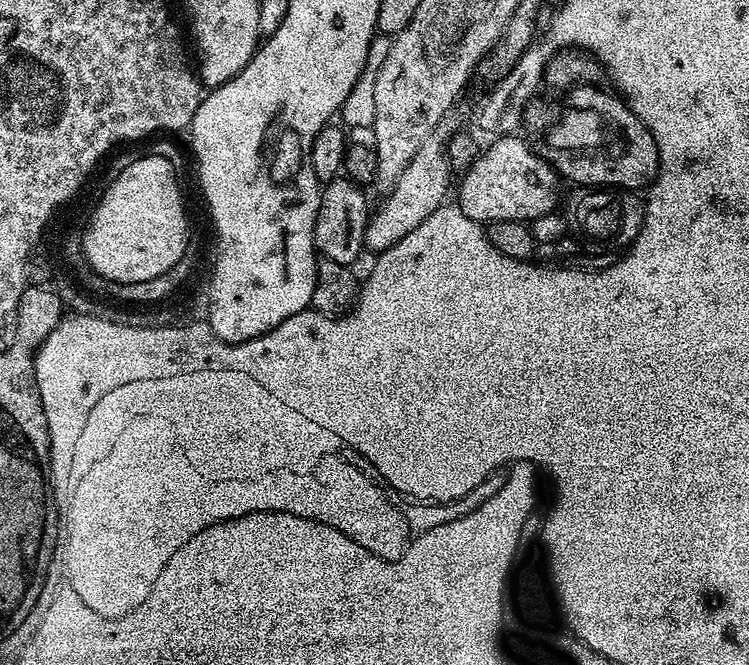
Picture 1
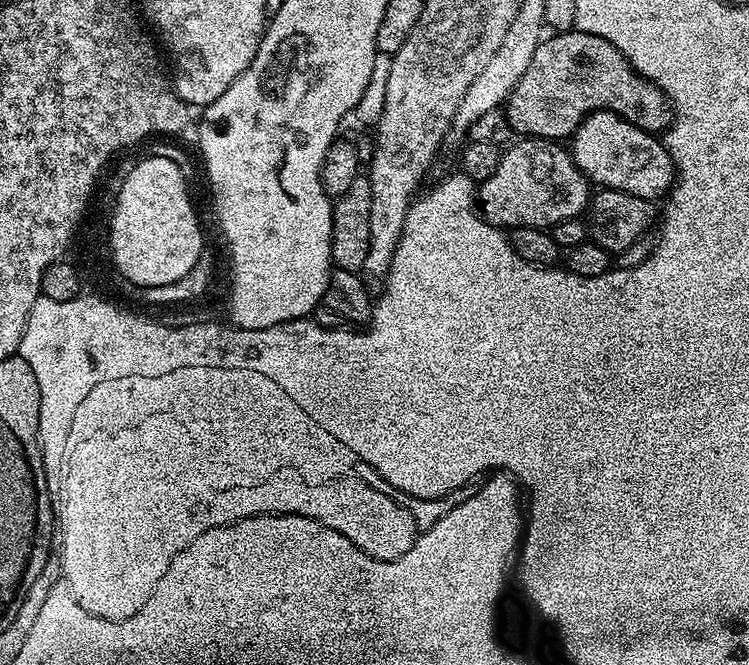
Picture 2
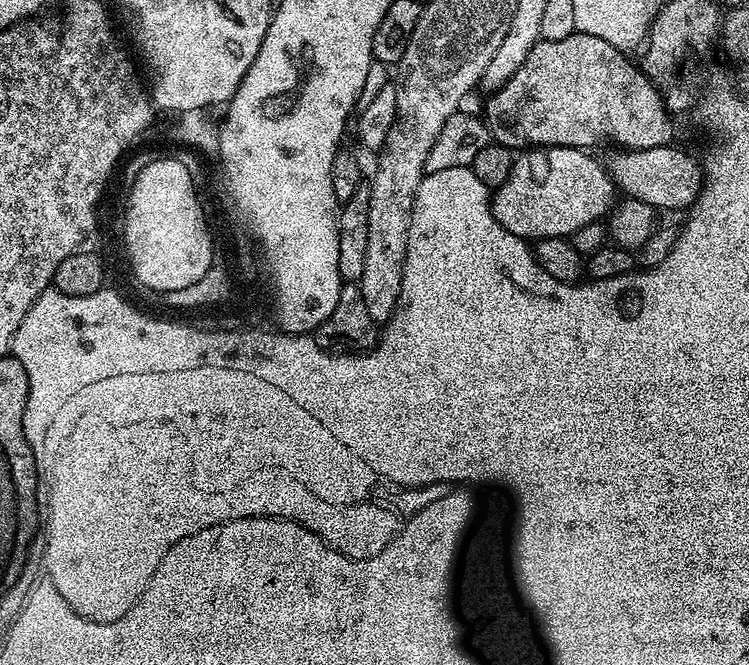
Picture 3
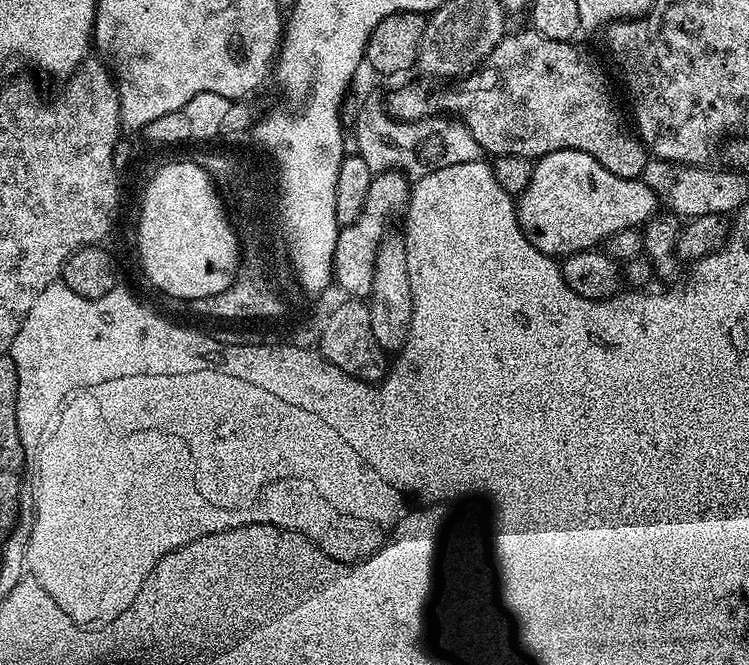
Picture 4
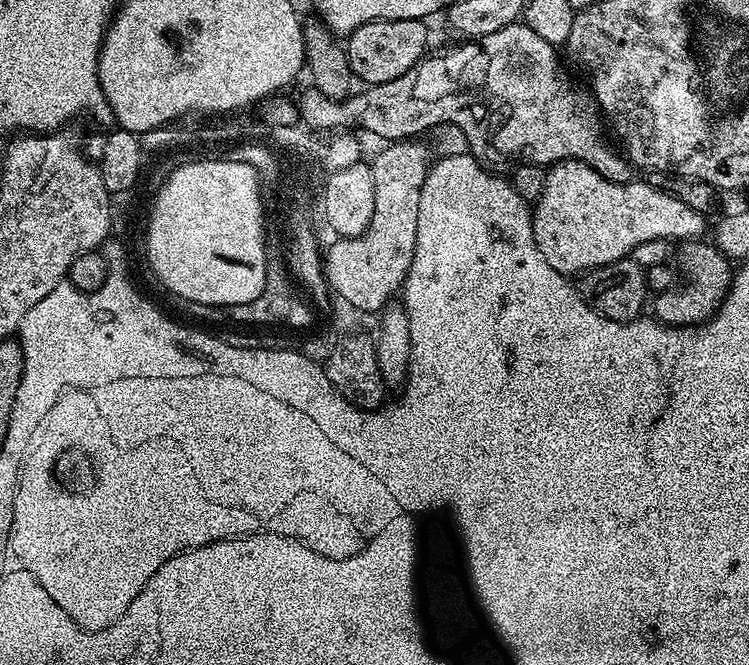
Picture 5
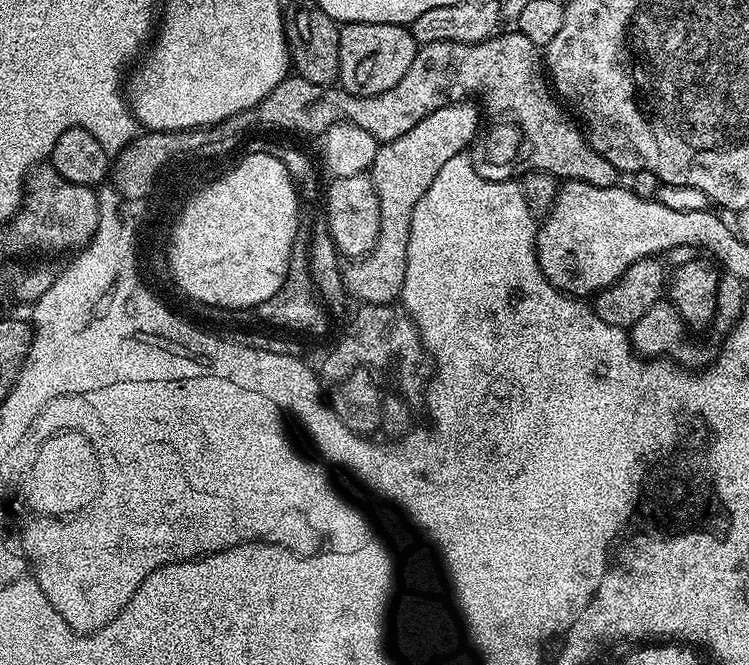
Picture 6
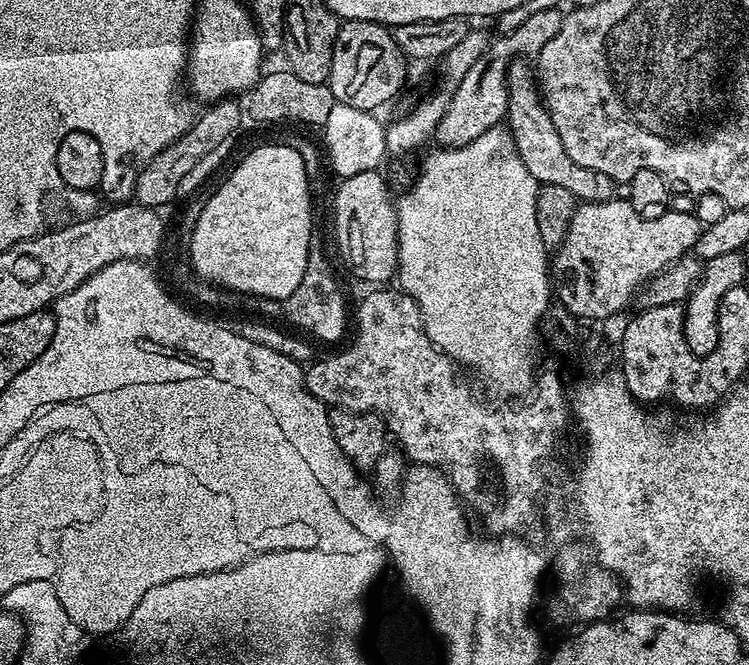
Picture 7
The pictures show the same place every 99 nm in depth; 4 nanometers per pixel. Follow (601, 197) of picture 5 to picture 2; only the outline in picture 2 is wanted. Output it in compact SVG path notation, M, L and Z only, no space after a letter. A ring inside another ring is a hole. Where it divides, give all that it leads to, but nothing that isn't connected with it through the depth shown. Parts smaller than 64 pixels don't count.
M520 138L516 142L503 149L496 169L486 179L479 181L480 215L501 230L551 230L558 222L577 219L590 203L590 181L572 161L571 151L559 143L545 142L539 138Z

